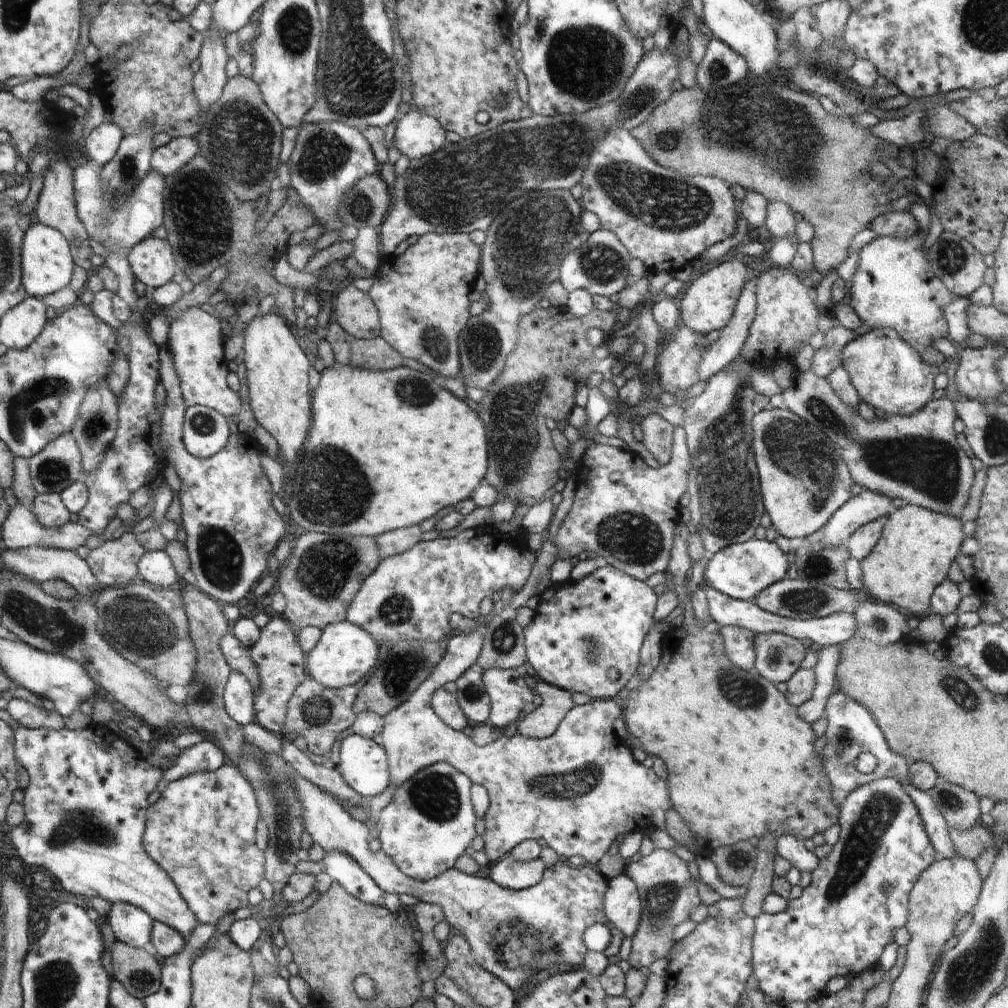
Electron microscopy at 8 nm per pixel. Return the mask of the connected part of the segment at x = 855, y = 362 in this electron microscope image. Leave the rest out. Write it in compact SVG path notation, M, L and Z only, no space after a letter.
M878 327L852 339L841 350L842 366L847 369L851 382L862 400L866 400L876 410L884 410L887 416L910 416L920 411L932 400L934 394L934 378L938 374L939 366L926 364L915 348L908 344L895 329Z

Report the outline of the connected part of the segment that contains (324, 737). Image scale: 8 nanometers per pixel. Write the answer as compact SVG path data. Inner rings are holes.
M307 680L300 684L295 694L291 696L284 730L280 737L293 740L302 736L312 754L321 754L326 758L334 757L339 744L338 736L354 724L355 714L352 706L358 691L356 685L347 685L346 688L328 688L318 684L316 680Z

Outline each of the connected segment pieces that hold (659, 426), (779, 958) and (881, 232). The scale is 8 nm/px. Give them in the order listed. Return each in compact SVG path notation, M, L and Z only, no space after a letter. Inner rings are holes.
M660 414L644 417L642 423L642 444L654 456L660 466L670 462L672 456L672 441L674 438L674 425L666 422Z
M894 778L872 780L856 788L839 810L839 825L838 842L827 858L819 860L820 864L811 872L810 884L804 887L802 896L788 899L784 912L775 915L760 913L755 918L754 974L763 994L782 1007L794 1000L808 1002L818 998L834 976L850 980L876 968L880 954L894 940L896 930L906 925L910 918L910 894L919 876L934 863L934 856L939 856L930 844L930 834L919 807Z
M910 210L894 212L888 211L880 216L876 216L868 229L874 230L877 236L892 236L892 238L902 238L902 236L912 236L918 230L919 222L916 221Z

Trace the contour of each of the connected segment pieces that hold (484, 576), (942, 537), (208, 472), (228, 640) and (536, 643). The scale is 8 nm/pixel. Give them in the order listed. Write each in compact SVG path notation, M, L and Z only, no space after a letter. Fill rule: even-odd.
M499 498L491 506L490 510L492 512L492 524L484 525L476 528L458 530L452 534L442 534L434 540L420 541L407 550L406 552L396 554L394 556L383 558L380 561L376 570L372 572L370 576L363 582L363 587L360 588L359 594L352 599L351 607L348 608L347 620L364 628L366 632L371 633L376 641L382 640L386 642L400 642L400 640L428 640L428 642L440 642L440 640L448 640L452 636L456 636L456 629L452 628L451 616L452 614L461 614L465 617L476 619L478 616L484 616L484 600L488 600L491 596L496 596L496 592L504 592L505 588L511 588L512 592L518 592L523 586L528 584L531 580L532 571L535 570L536 560L538 560L539 551L532 552L528 548L528 536L532 532L528 532L522 524L522 520L516 518L516 508L518 507L518 502L516 500L510 500L510 498Z
M906 505L891 508L883 528L872 552L860 561L863 576L861 592L873 601L893 604L901 611L909 610L910 617L921 619L932 612L932 593L940 582L946 580L946 574L950 574L952 562L960 552L964 540L962 522L954 516Z
M169 345L161 348L161 383L167 391L162 442L166 464L175 468L182 482L179 496L192 559L191 576L204 592L223 605L234 605L266 570L266 556L276 548L284 532L282 518L270 508L272 488L260 464L265 452L254 436L235 430L230 444L220 454L212 458L194 456L184 442L182 430L189 406Z
M231 632L226 634L222 641L222 650L226 660L232 666L234 672L240 672L248 678L248 682L254 688L254 694L258 692L258 672L250 658L249 649L245 647Z
M606 565L580 580L553 586L540 596L542 598L535 609L532 622L527 628L523 628L528 664L534 668L540 680L548 684L571 693L584 692L592 699L612 700L638 668L638 650L646 632L654 624L654 590L646 586L646 582L640 582L636 577ZM611 668L619 672L616 681L611 681L608 677Z

